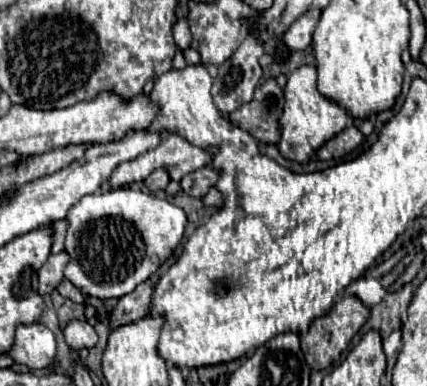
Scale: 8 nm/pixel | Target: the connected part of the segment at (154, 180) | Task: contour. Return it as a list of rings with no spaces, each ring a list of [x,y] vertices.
[[[160,168],[160,170],[154,170],[154,172],[152,172],[144,182],[146,182],[146,186],[148,186],[150,190],[154,190],[154,192],[156,192],[156,190],[164,190],[164,188],[168,186],[170,176],[168,176],[168,172],[166,172],[166,170],[162,170],[162,168]]]

